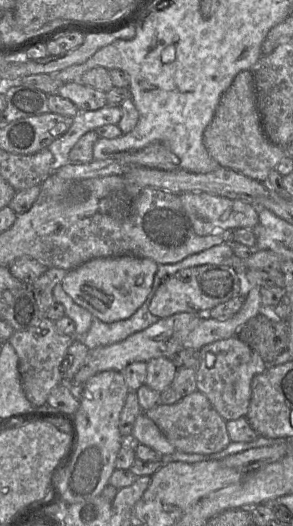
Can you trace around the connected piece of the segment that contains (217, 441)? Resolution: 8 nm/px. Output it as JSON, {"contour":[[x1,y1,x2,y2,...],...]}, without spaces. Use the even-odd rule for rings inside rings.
{"contour":[[199,391,182,397,175,404,159,404,143,413,155,422,175,449,183,453,210,455,222,451,231,442,227,421]]}

